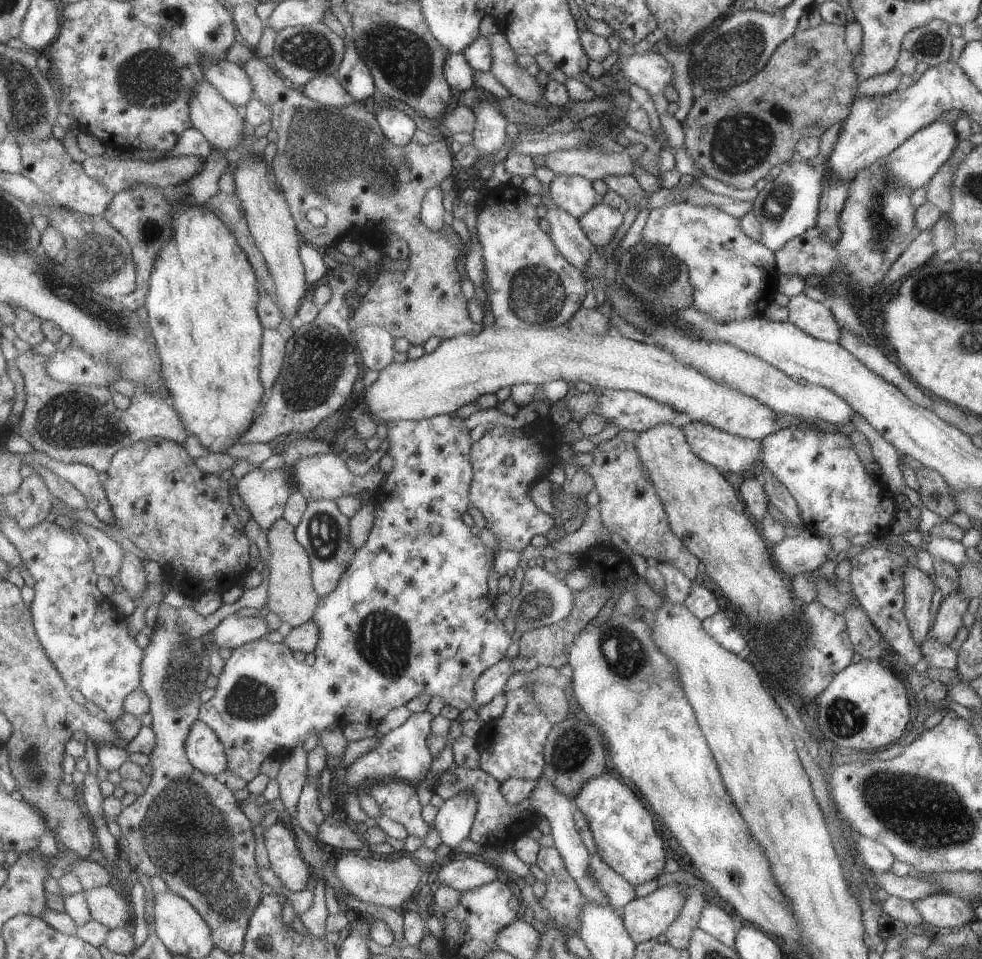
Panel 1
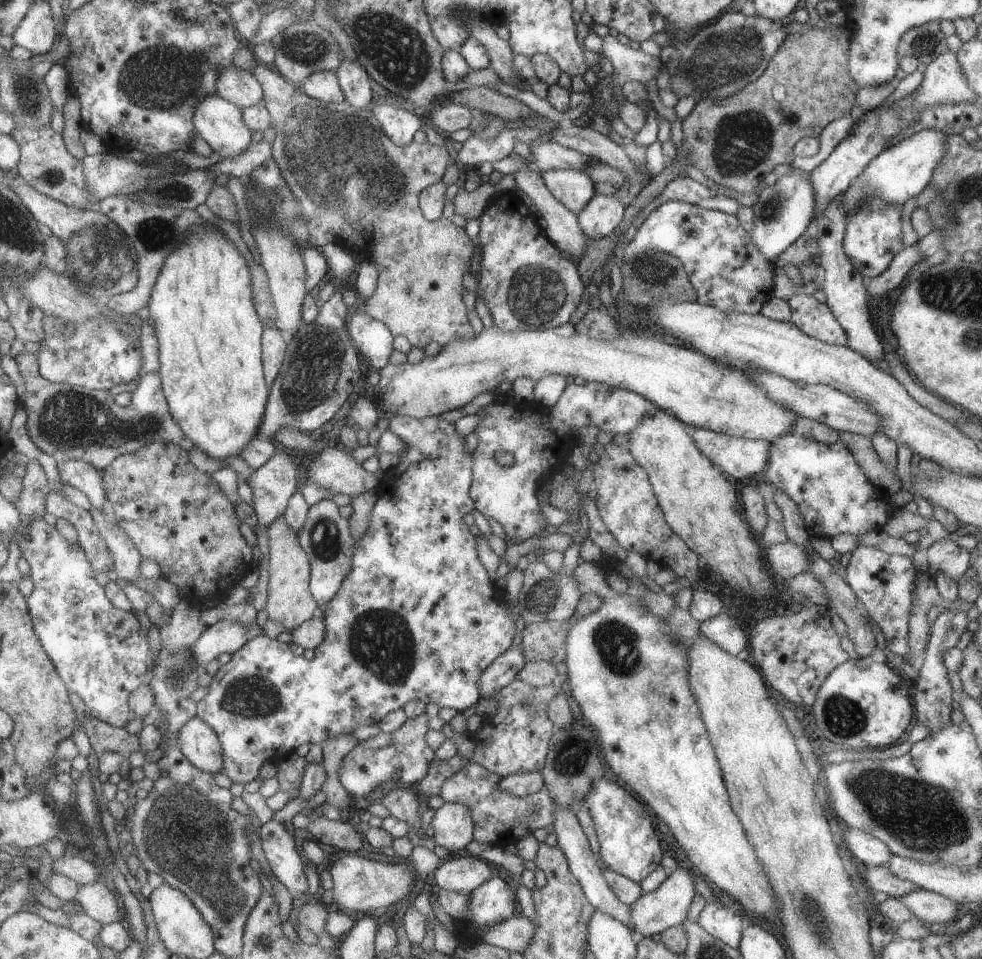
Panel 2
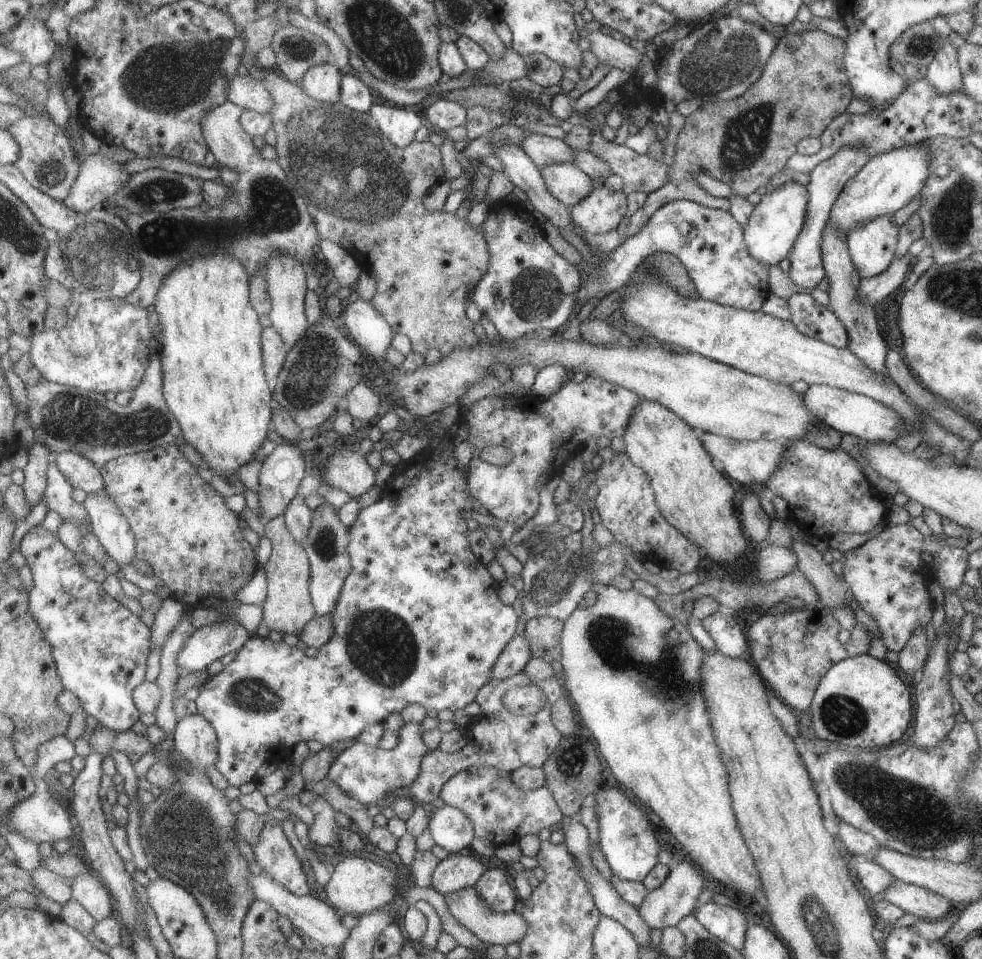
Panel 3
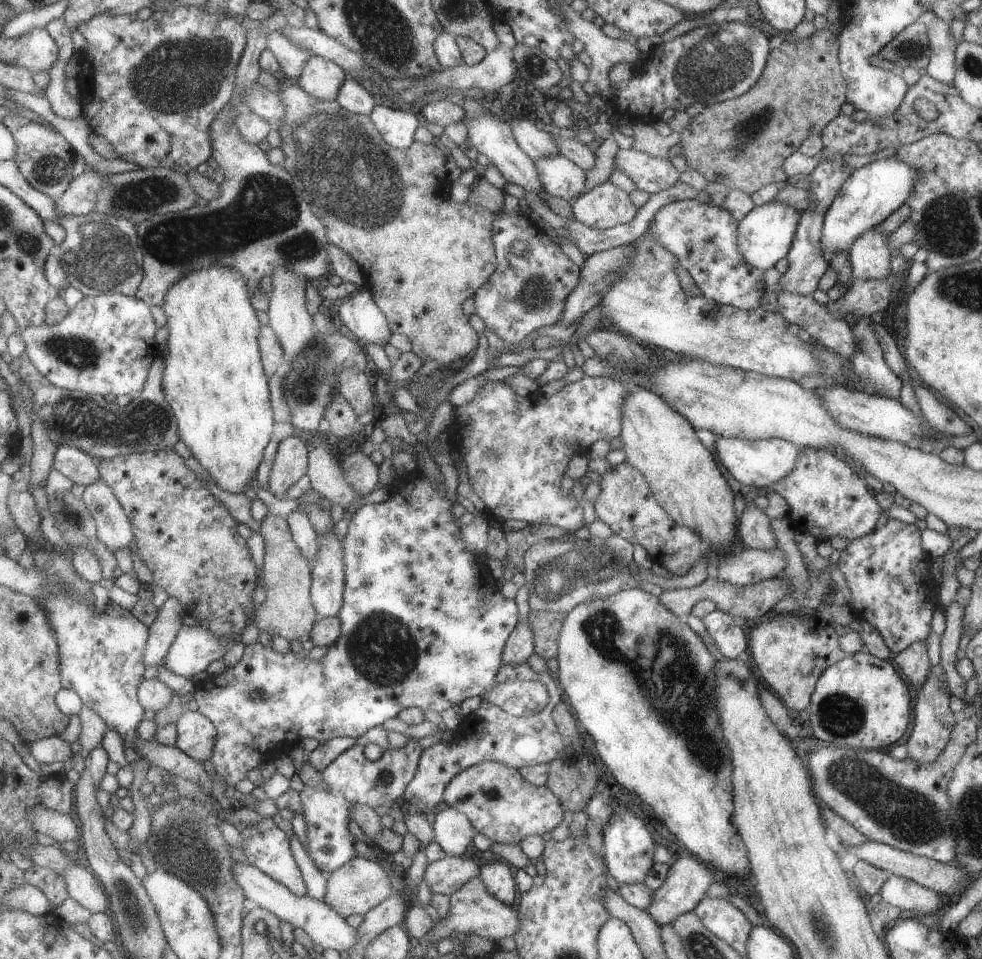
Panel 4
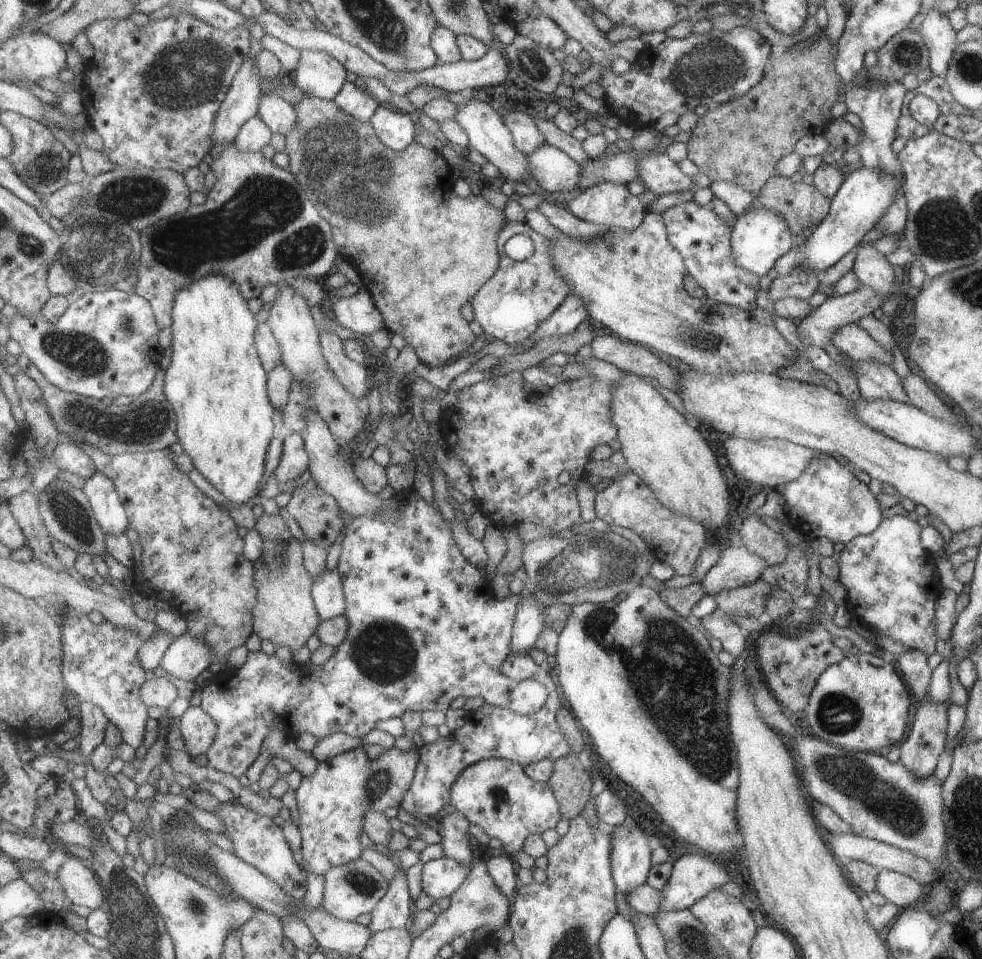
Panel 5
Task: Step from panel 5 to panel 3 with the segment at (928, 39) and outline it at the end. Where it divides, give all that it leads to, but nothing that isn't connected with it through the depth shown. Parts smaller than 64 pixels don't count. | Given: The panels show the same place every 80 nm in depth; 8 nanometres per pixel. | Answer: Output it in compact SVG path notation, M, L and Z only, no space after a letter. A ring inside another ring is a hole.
M944 39L936 50L934 59L926 66L923 76L940 95L961 92L961 73L956 59L956 48Z

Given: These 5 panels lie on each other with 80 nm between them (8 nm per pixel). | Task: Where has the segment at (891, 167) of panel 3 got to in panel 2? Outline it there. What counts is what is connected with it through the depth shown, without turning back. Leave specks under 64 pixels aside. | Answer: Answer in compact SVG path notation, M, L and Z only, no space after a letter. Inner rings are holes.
M921 129L880 152L844 190L844 211L852 211L857 205L864 203L864 196L867 195L877 195L890 203L901 205L908 198L921 192L930 184L932 172L945 154L946 136L937 129Z

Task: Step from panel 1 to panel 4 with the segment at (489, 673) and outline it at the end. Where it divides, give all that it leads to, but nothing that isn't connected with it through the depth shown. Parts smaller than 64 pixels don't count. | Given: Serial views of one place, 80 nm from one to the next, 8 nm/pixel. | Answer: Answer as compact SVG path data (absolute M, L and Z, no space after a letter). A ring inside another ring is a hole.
M528 618L520 622L513 634L509 637L502 656L503 665L520 665L527 663L536 653L534 630Z

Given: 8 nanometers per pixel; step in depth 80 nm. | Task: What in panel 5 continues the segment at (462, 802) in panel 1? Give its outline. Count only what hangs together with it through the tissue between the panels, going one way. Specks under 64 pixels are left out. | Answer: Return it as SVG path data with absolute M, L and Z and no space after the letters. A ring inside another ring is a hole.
M455 809L452 813L444 813L435 821L442 836L442 845L447 856L454 858L458 863L473 866L473 848L469 844L468 818Z

